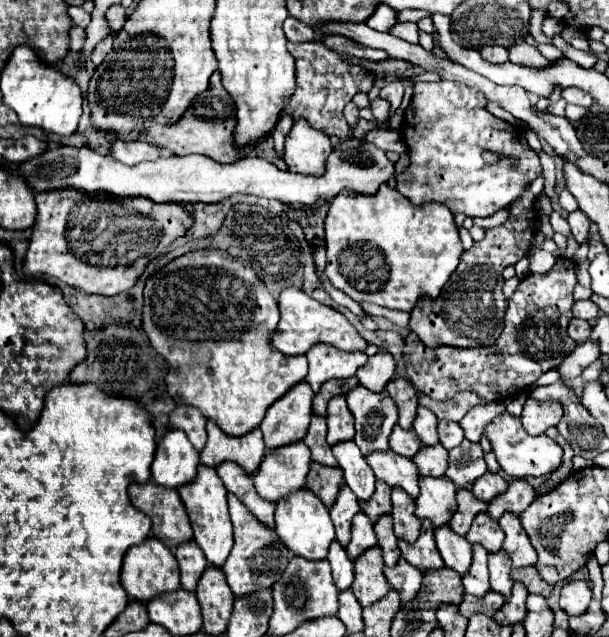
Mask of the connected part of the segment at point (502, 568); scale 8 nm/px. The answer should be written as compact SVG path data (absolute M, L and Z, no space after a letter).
M504 551L490 553L488 565L490 565L490 585L492 585L492 591L502 593L508 599L510 597L510 589L514 585L512 579L510 579L512 563L508 561L508 555Z

